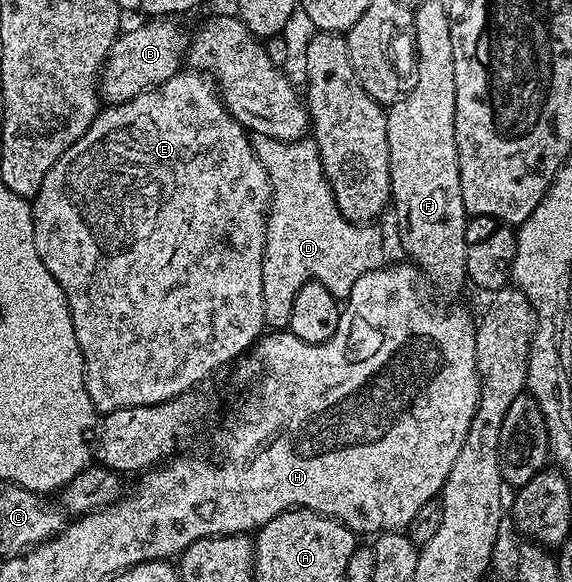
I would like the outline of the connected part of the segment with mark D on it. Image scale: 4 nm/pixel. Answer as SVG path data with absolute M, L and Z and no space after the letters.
M252 135L252 150L262 161L272 186L268 228L262 261L264 321L269 328L287 328L294 297L302 285L315 281L337 297L347 297L362 273L385 266L383 233L372 223L352 223L338 209L324 176L320 151L311 138L283 143L265 135Z

